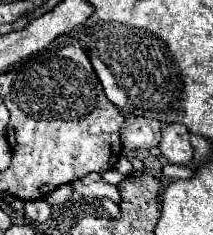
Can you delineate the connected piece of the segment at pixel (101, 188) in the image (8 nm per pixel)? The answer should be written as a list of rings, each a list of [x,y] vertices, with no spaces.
[[[89,173],[89,175],[85,175],[85,177],[77,179],[77,181],[73,181],[71,187],[73,187],[77,193],[85,195],[85,197],[97,197],[97,199],[109,197],[109,199],[113,199],[115,203],[121,201],[121,197],[119,197],[121,193],[119,193],[117,185],[107,183],[99,173]]]

